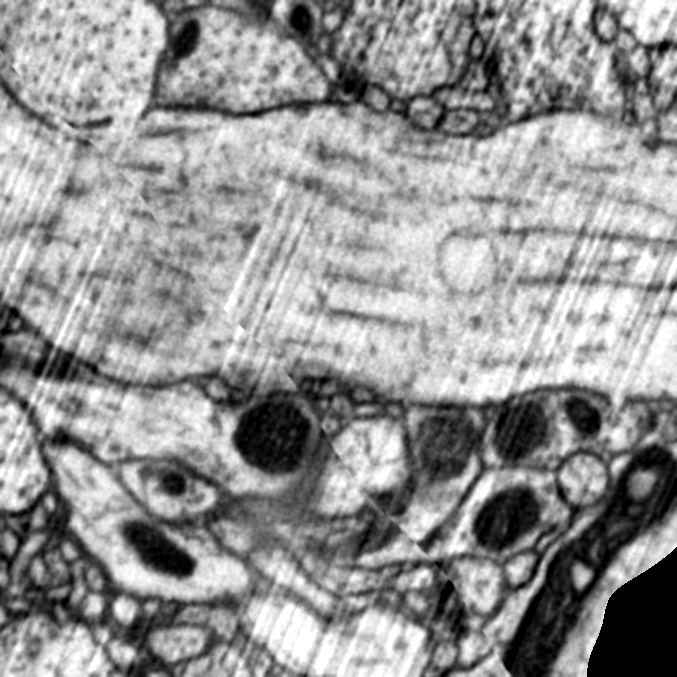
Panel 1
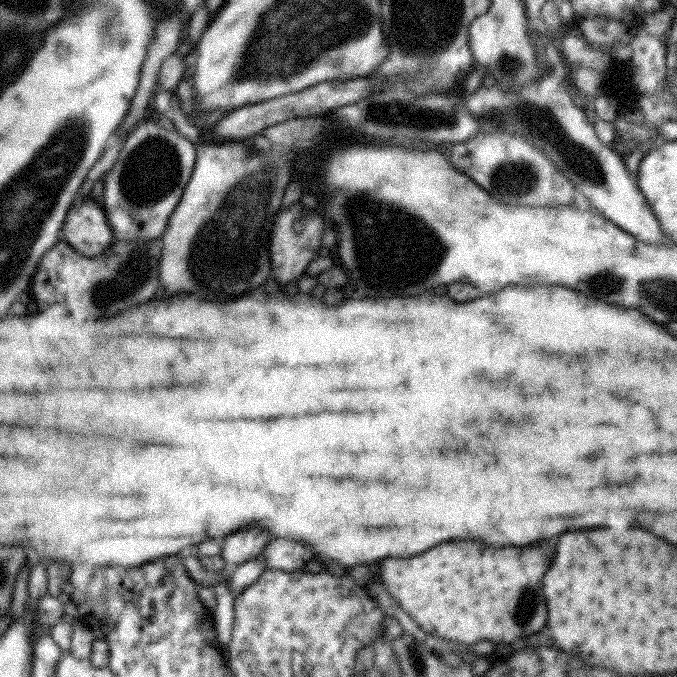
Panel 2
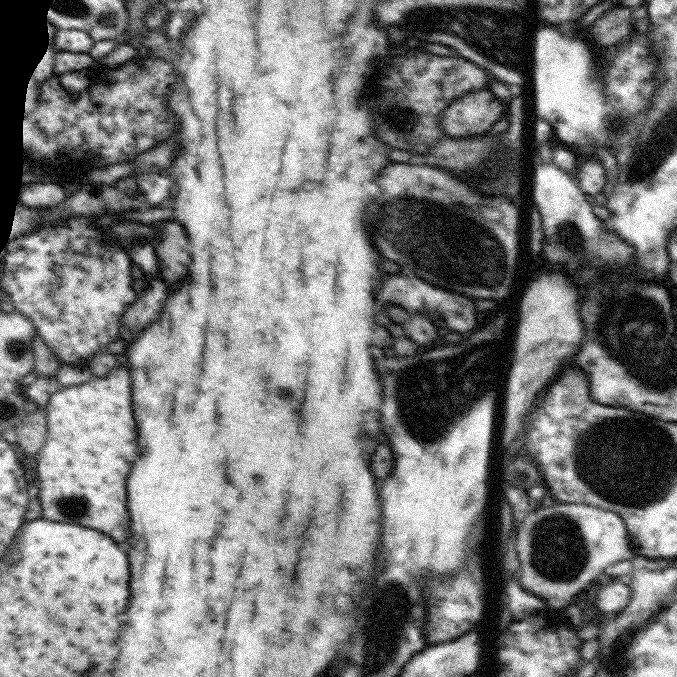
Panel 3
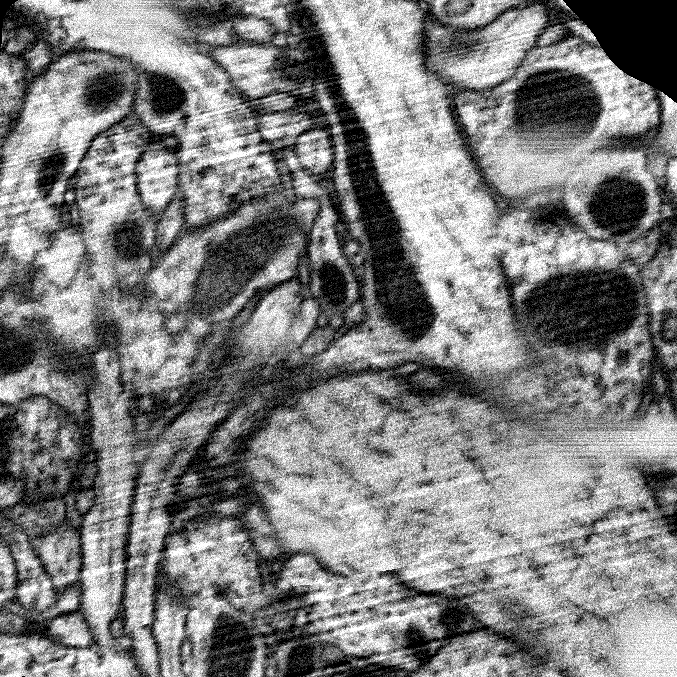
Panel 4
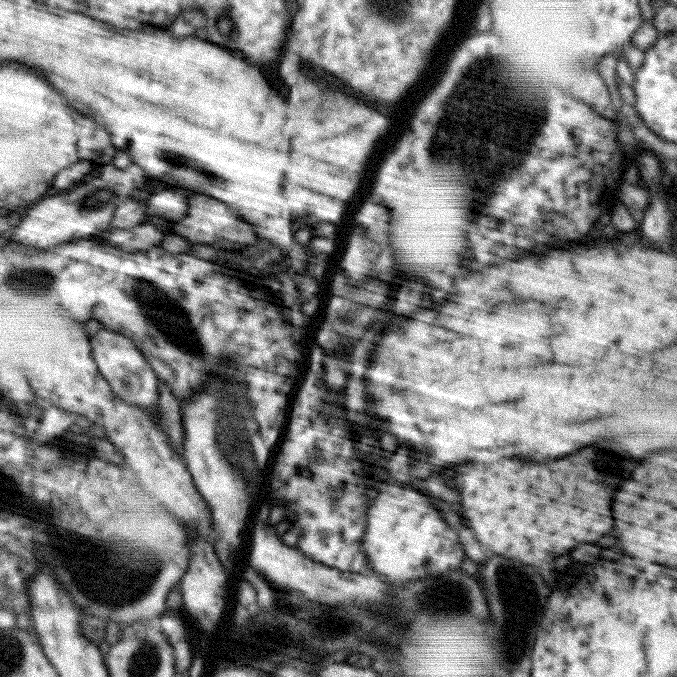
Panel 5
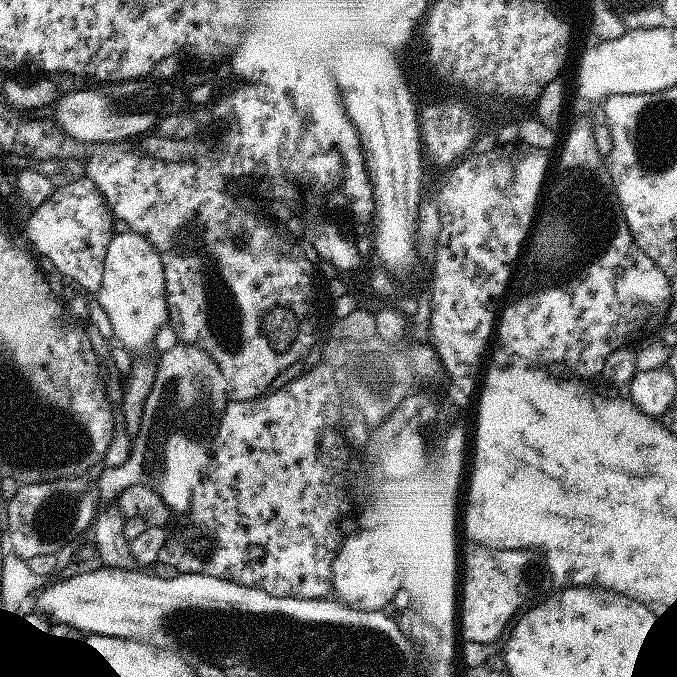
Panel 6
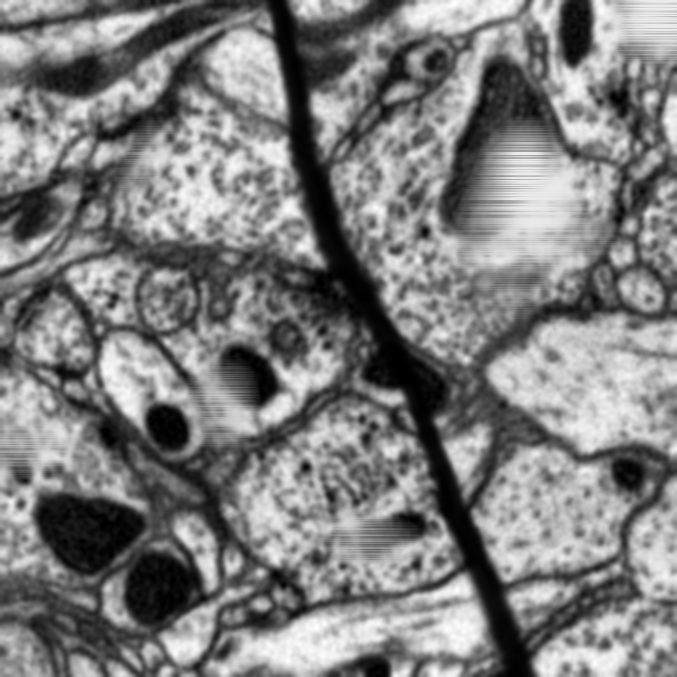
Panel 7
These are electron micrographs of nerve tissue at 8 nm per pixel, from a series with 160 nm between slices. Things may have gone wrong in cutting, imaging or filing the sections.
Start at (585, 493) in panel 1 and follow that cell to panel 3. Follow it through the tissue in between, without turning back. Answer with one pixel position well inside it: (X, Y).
(471, 116)

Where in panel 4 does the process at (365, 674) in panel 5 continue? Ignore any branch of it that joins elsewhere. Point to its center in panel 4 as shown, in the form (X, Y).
(71, 631)

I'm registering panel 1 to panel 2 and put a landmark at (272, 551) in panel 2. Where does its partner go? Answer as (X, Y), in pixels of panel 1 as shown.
(417, 125)

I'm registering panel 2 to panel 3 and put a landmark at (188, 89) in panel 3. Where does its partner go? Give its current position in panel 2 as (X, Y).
(107, 524)

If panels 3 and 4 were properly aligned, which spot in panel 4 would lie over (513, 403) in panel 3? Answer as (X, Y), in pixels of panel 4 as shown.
(459, 188)

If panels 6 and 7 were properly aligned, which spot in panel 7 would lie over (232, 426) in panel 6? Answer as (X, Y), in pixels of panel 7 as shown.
(284, 456)

